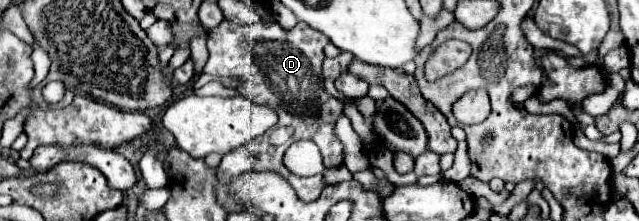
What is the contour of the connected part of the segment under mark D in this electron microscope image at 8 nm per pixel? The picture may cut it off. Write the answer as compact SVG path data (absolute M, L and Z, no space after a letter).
M223 21L209 33L207 39L209 61L205 65L205 73L215 77L239 77L243 81L239 87L241 95L271 107L279 115L277 125L249 145L255 155L253 169L281 173L303 199L315 199L321 193L325 187L323 175L293 175L283 165L283 155L291 143L301 139L315 141L321 149L325 169L339 167L345 159L343 143L335 135L335 123L343 115L345 101L329 95L321 79L321 65L325 59L323 47L327 43L329 39L309 25L283 29L277 21L257 21L255 25L235 25L231 21Z

